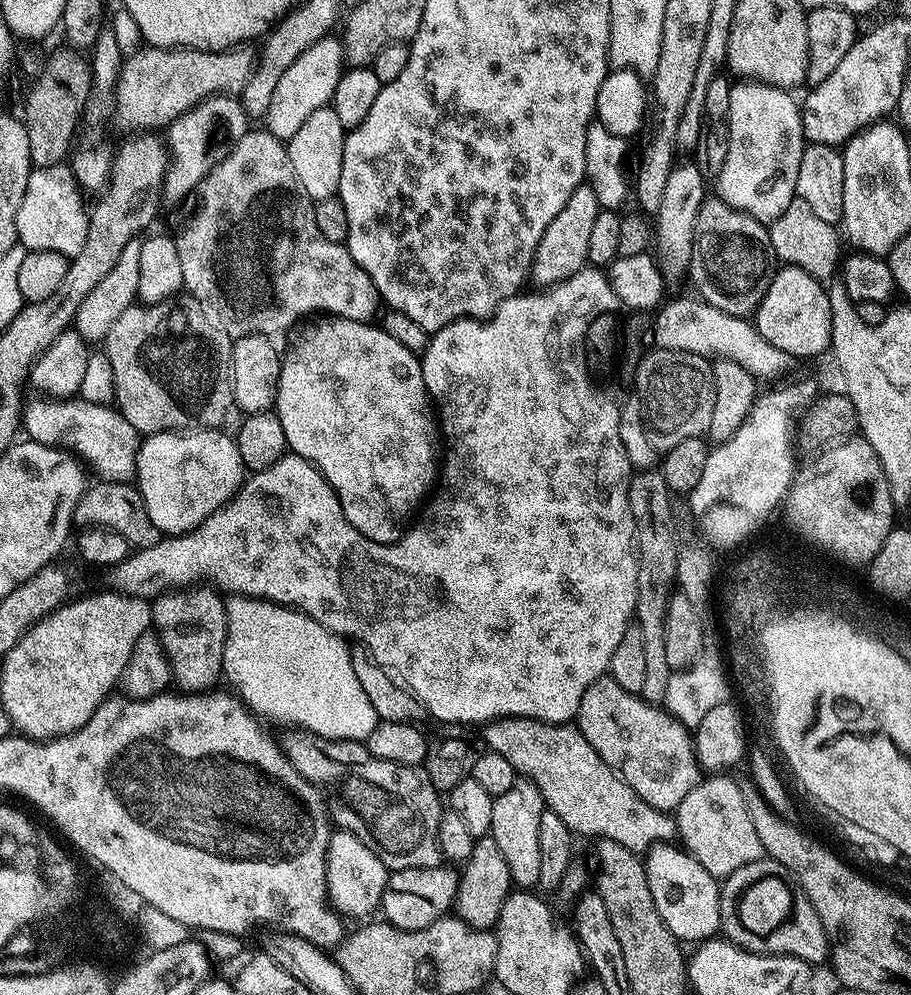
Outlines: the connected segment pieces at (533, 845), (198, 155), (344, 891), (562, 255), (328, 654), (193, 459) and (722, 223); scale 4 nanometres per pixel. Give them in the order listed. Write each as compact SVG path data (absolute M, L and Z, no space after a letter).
M517 779L506 794L494 799L494 818L491 835L498 842L498 850L502 858L506 858L506 866L510 866L512 883L517 889L532 890L539 885L540 860L538 847L538 822L545 811L542 794L530 780Z
M226 95L212 96L201 104L195 104L186 114L168 125L166 143L175 167L166 180L167 195L180 196L188 187L191 189L203 180L208 170L222 158L226 158L226 154L249 130L250 117L244 113L243 103L237 97Z
M333 831L328 839L328 897L337 912L348 916L368 916L380 907L380 899L388 881L390 869L354 834Z
M585 182L577 186L574 194L570 194L570 202L566 202L566 206L562 206L562 210L555 216L554 222L546 226L546 234L542 234L536 247L536 257L532 262L530 276L533 281L537 280L540 283L537 285L560 284L585 268L588 264L587 242L592 232L594 218L598 218L601 211L592 185Z
M232 594L226 600L226 614L228 633L226 650L222 654L222 676L225 681L228 679L232 683L231 691L257 717L265 721L277 720L280 724L297 724L308 731L305 733L322 740L367 741L368 736L376 729L378 717L374 706L370 706L370 698L366 698L366 693L354 675L352 652L341 637L326 631L305 612L285 608L283 604L274 604L271 600Z
M201 428L199 430L188 430L183 434L179 432L154 432L145 435L140 442L140 449L136 455L136 474L135 479L138 481L138 487L142 498L146 502L146 514L150 514L150 522L154 522L154 526L158 526L158 530L164 536L182 536L185 532L193 532L210 514L214 514L214 510L218 510L227 502L234 493L240 489L240 485L246 479L246 469L242 458L238 454L238 446L235 439L231 435L228 436L224 430L214 428Z
M709 195L698 210L698 218L694 222L694 238L692 239L692 263L690 273L696 283L699 299L726 314L738 317L751 317L756 307L762 302L766 290L774 275L774 253L768 237L768 228L757 222L750 214L730 206L719 195Z

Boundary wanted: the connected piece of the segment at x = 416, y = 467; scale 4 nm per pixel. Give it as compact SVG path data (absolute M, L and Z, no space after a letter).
M339 318L325 319L325 324L312 328L292 348L292 353L283 357L280 366L280 381L278 382L278 394L274 411L282 422L282 430L286 434L286 442L289 449L295 455L308 460L315 468L330 482L334 494L342 502L342 510L354 526L366 538L370 538L379 544L394 544L404 537L404 533L410 527L410 521L421 511L422 505L429 499L434 485L438 480L438 473L441 471L442 456L442 433L438 423L437 413L431 396L428 395L428 387L422 374L420 365L421 357L402 346L397 339L390 337L372 322L361 322L359 319L341 320Z

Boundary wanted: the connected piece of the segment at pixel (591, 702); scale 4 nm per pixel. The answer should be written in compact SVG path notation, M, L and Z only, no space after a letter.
M611 674L600 676L598 682L594 682L594 686L586 690L586 694L582 694L582 706L575 723L586 742L594 746L598 758L602 758L602 762L606 762L610 770L617 772L626 786L630 786L630 790L634 790L634 794L642 798L642 802L654 806L659 812L675 813L682 798L686 798L686 794L690 794L690 790L694 790L694 786L702 779L701 769L696 763L693 733L668 712L641 700L637 693L622 690L622 686L614 682Z

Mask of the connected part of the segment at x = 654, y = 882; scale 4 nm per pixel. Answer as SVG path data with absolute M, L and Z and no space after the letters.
M666 842L649 849L644 861L654 904L676 939L686 944L711 939L720 929L720 884L717 877L709 874L683 849Z

